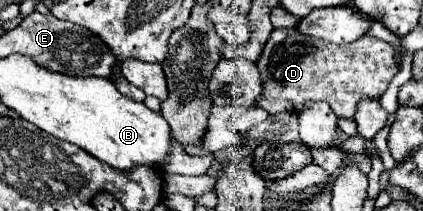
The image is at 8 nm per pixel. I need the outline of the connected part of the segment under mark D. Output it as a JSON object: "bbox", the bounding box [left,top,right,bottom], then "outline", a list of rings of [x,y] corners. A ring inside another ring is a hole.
{"bbox":[255,28,403,118],"outline":[[[275,28],[257,60],[263,92],[255,104],[265,108],[269,114],[279,114],[285,110],[299,112],[301,106],[311,100],[327,100],[337,116],[353,118],[361,98],[379,98],[387,90],[389,82],[399,72],[403,54],[403,48],[393,48],[389,42],[369,34],[351,44],[333,44],[309,38],[295,28]],[[395,50],[401,54],[399,60],[395,60]]]}

